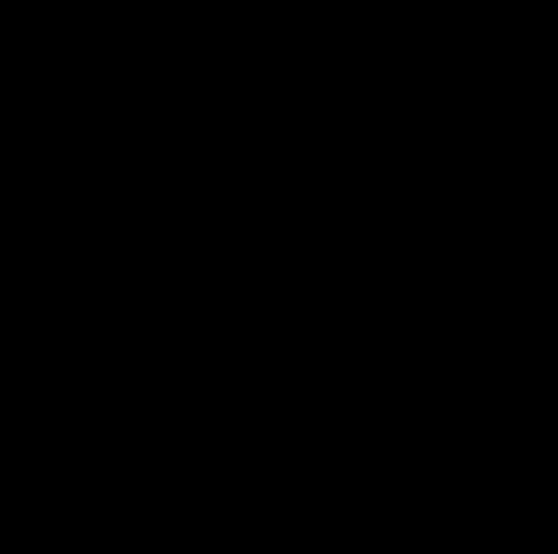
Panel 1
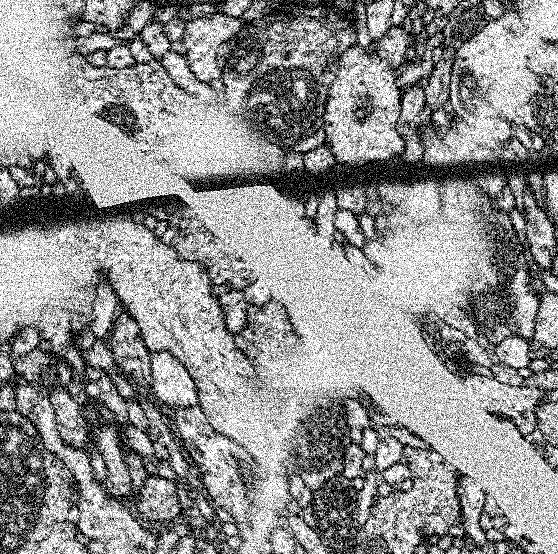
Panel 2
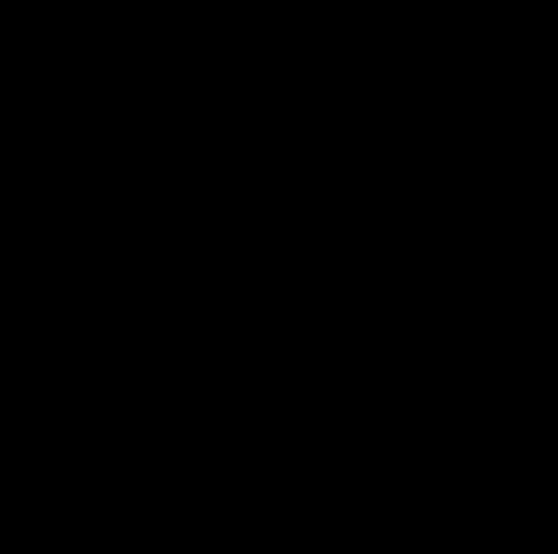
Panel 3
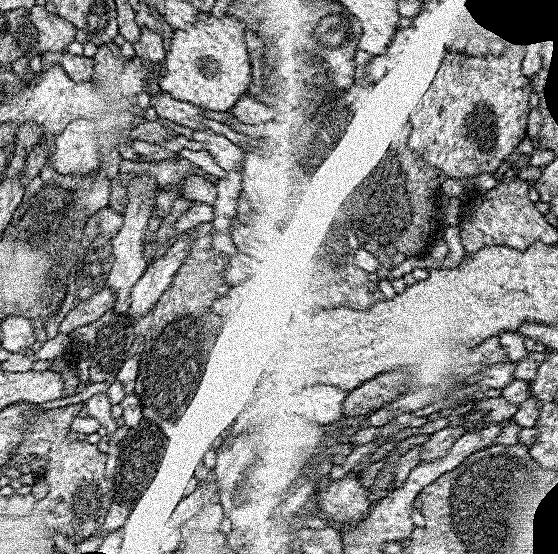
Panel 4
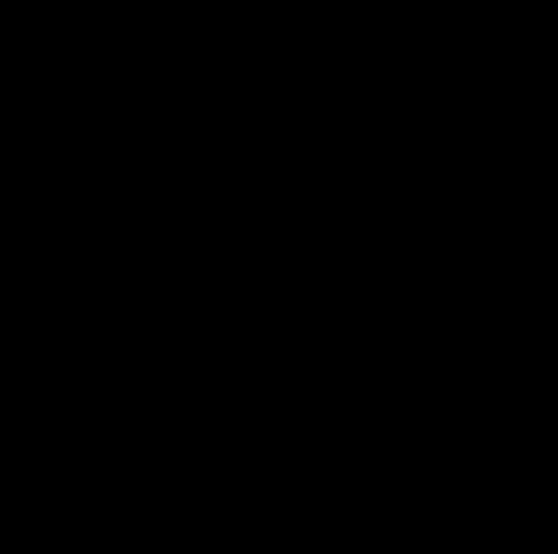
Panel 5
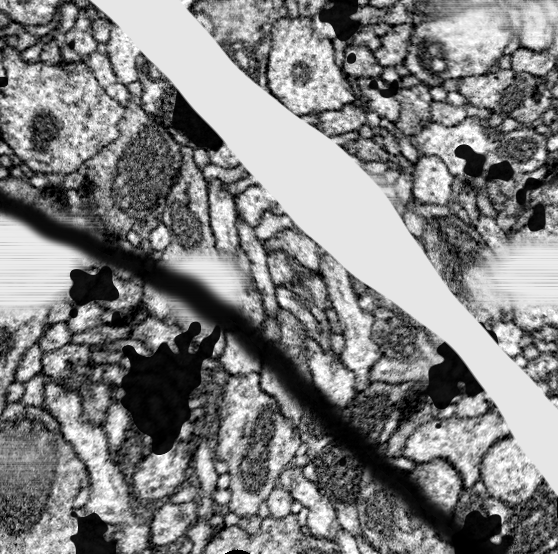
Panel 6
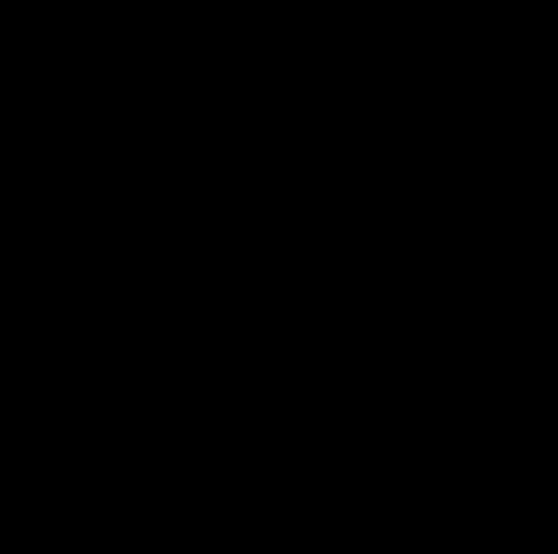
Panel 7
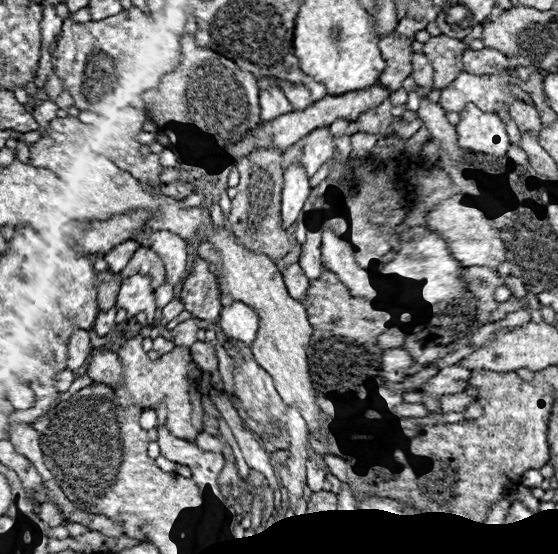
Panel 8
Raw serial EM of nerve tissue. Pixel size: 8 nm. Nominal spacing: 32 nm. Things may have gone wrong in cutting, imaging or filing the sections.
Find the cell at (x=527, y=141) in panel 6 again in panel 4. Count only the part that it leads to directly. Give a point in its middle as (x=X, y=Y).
(x=54, y=103)

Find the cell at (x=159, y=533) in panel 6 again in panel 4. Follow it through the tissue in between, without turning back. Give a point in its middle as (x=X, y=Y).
(x=320, y=547)

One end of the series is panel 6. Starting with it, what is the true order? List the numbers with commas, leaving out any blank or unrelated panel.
6, 4, 2, 8

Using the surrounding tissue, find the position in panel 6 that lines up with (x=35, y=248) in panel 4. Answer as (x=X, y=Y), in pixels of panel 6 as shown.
(x=470, y=265)

